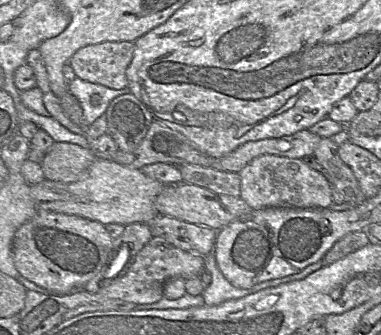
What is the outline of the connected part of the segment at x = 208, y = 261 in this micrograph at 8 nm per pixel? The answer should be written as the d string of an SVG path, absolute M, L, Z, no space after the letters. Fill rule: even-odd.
M210 253L204 257L204 272L211 275L211 283L204 288L202 297L205 306L215 306L228 300L243 298L247 295L259 292L266 288L277 287L281 284L299 281L304 279L311 273L323 268L325 265L322 260L311 264L300 272L277 279L267 280L254 285L249 289L240 289L234 287L219 270L214 253Z

